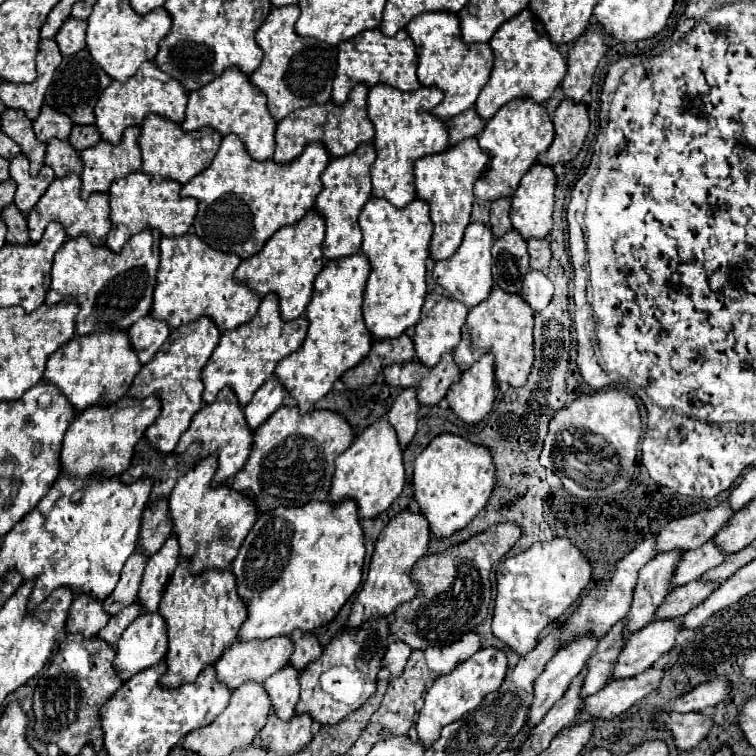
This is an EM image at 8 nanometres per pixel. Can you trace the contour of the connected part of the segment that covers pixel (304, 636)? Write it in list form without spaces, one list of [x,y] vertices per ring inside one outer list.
[[[294,631],[290,635],[290,639],[294,643],[294,653],[292,653],[288,665],[294,667],[296,671],[302,671],[310,661],[316,661],[322,655],[322,647],[312,633]]]

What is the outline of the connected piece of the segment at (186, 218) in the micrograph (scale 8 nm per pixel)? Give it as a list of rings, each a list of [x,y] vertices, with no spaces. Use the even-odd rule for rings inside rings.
[[[130,173],[124,179],[116,179],[108,191],[110,197],[110,221],[112,231],[106,235],[106,247],[114,253],[120,253],[122,245],[134,235],[144,229],[154,229],[162,237],[180,237],[184,235],[190,225],[192,217],[196,215],[196,201],[192,197],[180,197],[180,185],[176,181],[152,181],[146,173]]]

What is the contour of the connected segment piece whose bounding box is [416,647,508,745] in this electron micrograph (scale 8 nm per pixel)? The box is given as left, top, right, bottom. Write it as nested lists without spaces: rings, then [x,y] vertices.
[[[484,647],[480,651],[476,651],[472,657],[468,657],[466,661],[458,663],[454,671],[450,671],[448,675],[442,675],[434,681],[434,685],[426,691],[424,697],[424,705],[420,709],[418,721],[416,721],[416,731],[418,731],[418,741],[422,741],[424,745],[430,745],[432,741],[436,741],[436,737],[440,737],[440,729],[452,721],[458,721],[466,711],[476,709],[476,705],[480,705],[482,697],[496,691],[504,677],[506,677],[506,653],[498,647]]]

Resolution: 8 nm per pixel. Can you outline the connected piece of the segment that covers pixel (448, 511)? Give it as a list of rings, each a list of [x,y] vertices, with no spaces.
[[[442,433],[434,437],[428,447],[414,461],[414,499],[420,513],[430,525],[436,539],[446,539],[452,533],[464,529],[486,505],[494,487],[494,463],[486,447],[472,445],[470,441]]]

